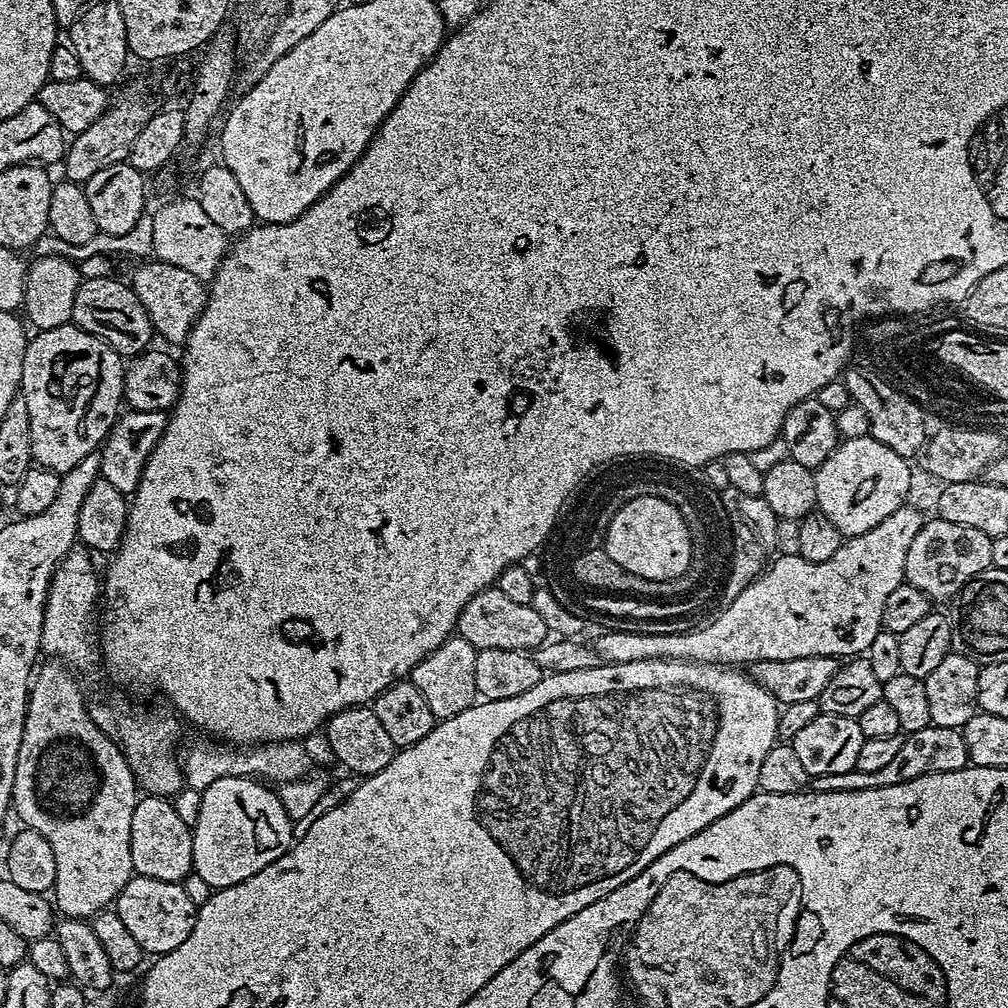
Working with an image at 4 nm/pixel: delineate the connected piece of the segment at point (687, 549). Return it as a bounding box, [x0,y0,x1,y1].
[603,496,692,582]

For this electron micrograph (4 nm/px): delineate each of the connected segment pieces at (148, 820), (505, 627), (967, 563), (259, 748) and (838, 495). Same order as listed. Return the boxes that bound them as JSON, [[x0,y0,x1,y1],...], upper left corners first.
[[130,794,192,884],[456,586,550,653],[904,518,992,602],[182,739,314,792],[815,434,912,537]]

